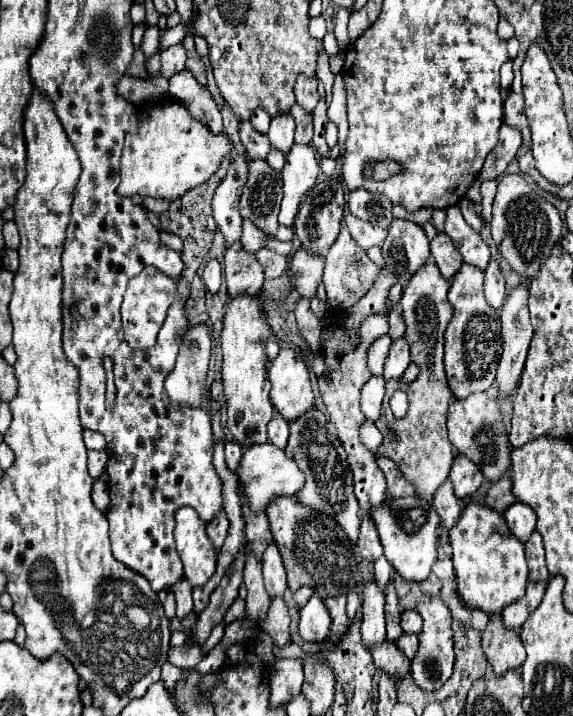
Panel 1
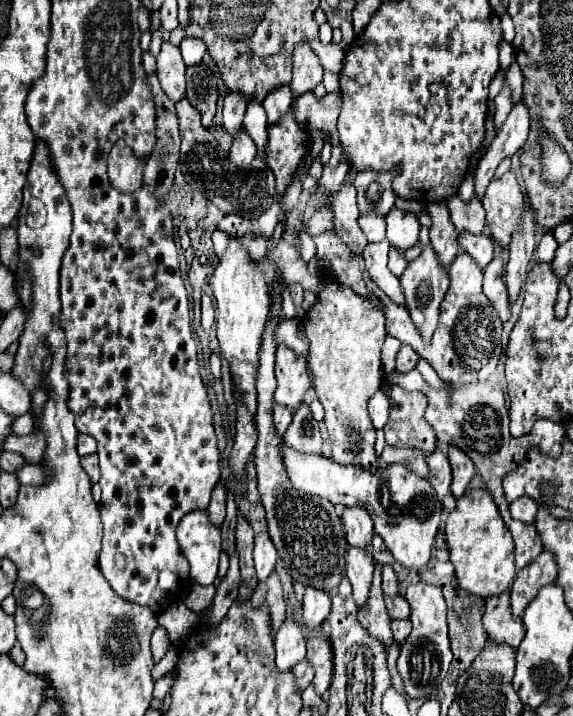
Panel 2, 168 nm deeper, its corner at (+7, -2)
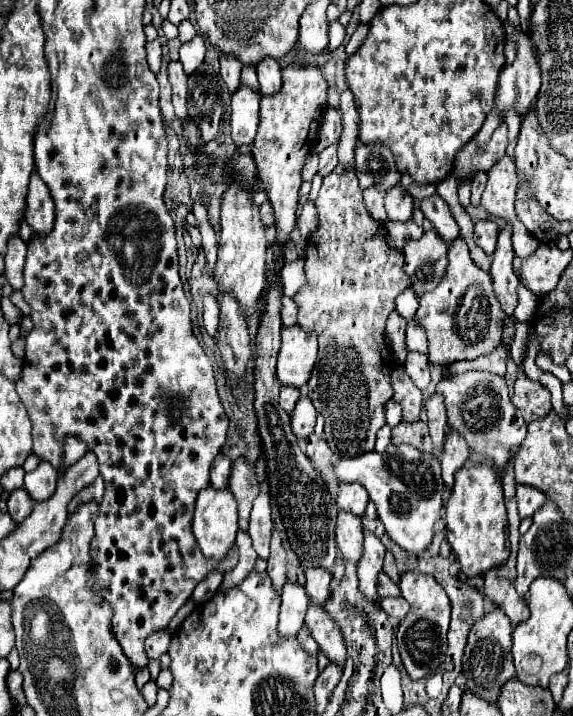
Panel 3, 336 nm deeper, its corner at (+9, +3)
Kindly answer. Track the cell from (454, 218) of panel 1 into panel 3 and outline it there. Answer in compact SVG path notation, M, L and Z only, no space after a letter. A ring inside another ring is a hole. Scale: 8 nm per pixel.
M482 219L474 225L474 241L478 243L478 247L482 247L486 251L486 255L494 255L494 247L496 247L496 237L498 237L498 223L492 219Z

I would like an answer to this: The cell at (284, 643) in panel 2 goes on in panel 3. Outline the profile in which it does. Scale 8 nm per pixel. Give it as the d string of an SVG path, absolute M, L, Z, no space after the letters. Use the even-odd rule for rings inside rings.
M286 581L282 587L282 609L278 629L282 635L298 635L308 609L308 595L298 581Z

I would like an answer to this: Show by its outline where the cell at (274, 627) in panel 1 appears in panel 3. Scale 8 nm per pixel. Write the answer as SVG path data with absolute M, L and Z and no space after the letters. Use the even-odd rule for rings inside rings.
M272 533L272 545L270 545L270 559L268 559L268 575L272 579L272 585L276 591L282 589L286 583L286 551L282 547L280 533Z

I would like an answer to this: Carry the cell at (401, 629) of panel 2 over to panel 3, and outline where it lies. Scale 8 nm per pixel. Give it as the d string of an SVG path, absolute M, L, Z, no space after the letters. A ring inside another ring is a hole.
M396 597L396 599L380 599L382 609L396 621L402 621L408 613L408 601L404 597Z

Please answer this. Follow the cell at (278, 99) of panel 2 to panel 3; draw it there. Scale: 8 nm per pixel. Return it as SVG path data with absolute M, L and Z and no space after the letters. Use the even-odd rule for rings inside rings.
M264 59L260 67L256 67L258 73L258 83L260 83L260 93L262 95L274 95L282 87L280 79L280 65L276 59Z

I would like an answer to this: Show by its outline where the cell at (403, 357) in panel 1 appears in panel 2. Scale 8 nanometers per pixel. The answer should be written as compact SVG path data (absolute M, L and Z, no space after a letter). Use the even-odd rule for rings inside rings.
M402 344L402 348L396 354L396 370L398 372L408 372L414 368L418 360L418 354L414 352L414 348L410 348L408 344Z

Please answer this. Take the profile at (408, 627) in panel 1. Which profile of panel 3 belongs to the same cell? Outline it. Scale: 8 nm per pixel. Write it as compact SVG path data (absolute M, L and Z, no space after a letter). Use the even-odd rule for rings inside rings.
M380 571L378 575L378 595L380 597L398 597L400 595L400 587L388 579L388 575L384 575L384 571Z

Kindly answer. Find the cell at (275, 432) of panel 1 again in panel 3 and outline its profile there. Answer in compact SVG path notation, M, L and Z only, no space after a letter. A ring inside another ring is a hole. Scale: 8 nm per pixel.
M282 387L282 391L280 391L280 407L286 413L292 413L292 409L294 409L298 399L300 399L300 389L296 389L296 387Z

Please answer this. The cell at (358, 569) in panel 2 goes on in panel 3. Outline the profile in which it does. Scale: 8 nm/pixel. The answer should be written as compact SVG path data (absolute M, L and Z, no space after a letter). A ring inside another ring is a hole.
M338 509L336 519L336 543L344 557L352 563L360 561L362 555L362 523L358 515L352 515L348 511Z

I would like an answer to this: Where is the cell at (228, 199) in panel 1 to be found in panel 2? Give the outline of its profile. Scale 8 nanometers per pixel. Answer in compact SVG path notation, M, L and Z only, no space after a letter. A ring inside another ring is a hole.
M242 132L242 134L232 142L230 160L232 160L238 168L242 168L242 166L250 164L250 162L254 160L254 156L256 156L256 146L254 146L252 138L250 138L246 132Z

